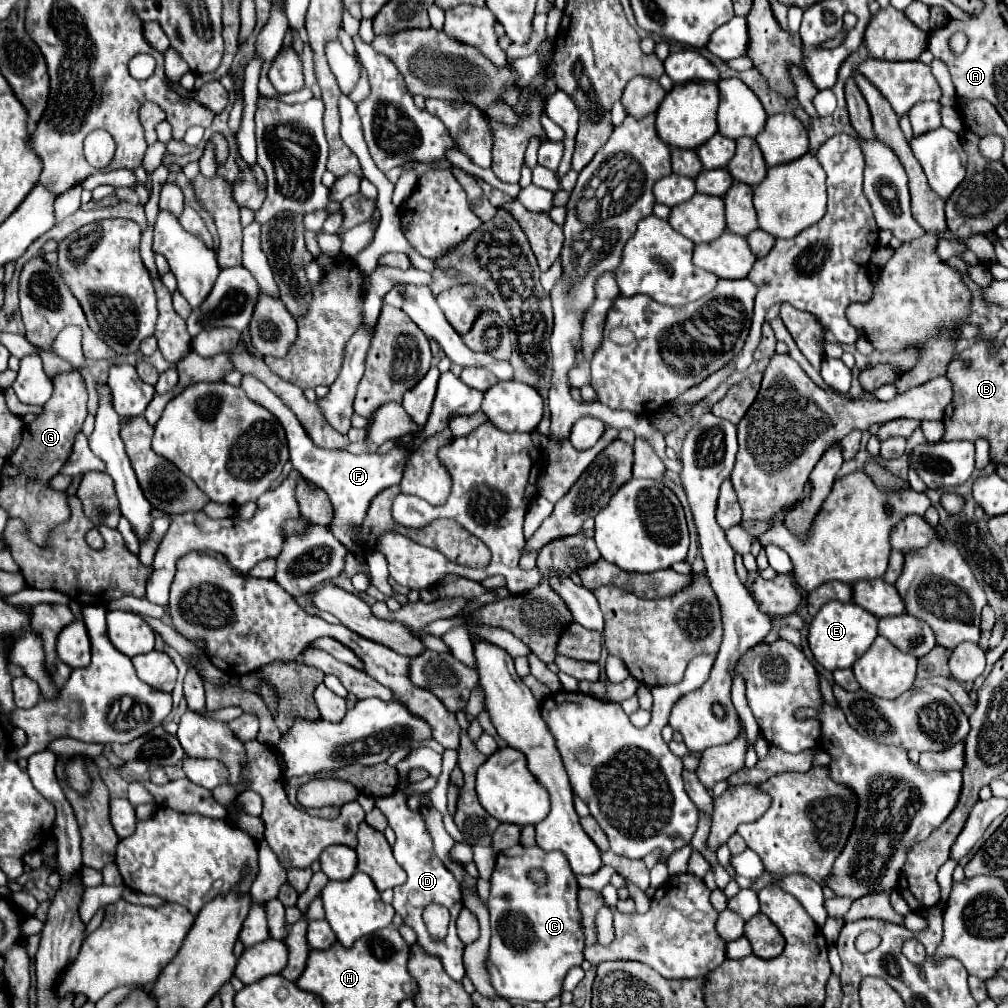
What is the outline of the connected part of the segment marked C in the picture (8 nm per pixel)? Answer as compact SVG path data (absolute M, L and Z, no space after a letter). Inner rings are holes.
M513 846L499 852L490 878L490 895L487 901L490 915L491 939L489 956L487 956L487 972L489 982L501 998L507 1000L523 1000L523 1002L547 1002L561 994L561 982L569 968L579 966L583 962L583 932L579 926L581 914L577 910L577 878L569 868L567 858L561 852L543 852L537 846L523 848ZM539 868L545 872L545 884L537 884L529 878L529 870Z

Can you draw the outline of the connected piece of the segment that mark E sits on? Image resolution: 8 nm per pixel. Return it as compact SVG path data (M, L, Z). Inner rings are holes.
M827 602L811 620L809 624L809 648L813 652L813 658L829 672L837 668L851 668L853 662L867 652L867 648L873 644L877 636L877 618L869 614L867 610L859 608L857 604L849 602Z

